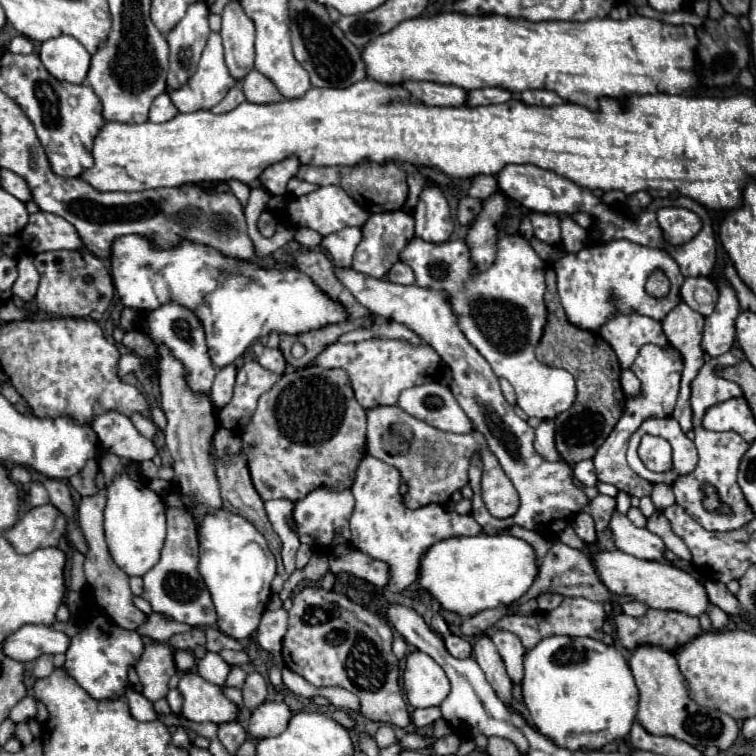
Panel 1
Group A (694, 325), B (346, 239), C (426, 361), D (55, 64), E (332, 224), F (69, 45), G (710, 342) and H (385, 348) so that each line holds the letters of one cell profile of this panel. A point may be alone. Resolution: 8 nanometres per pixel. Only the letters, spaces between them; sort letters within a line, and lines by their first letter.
A
B
C H
D F
E
G

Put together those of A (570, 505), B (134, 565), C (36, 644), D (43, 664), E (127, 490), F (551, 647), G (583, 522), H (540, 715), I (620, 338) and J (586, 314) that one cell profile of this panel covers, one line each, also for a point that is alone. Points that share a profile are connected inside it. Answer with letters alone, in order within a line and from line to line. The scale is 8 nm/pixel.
A
B E
C
D
F H
G
I
J

